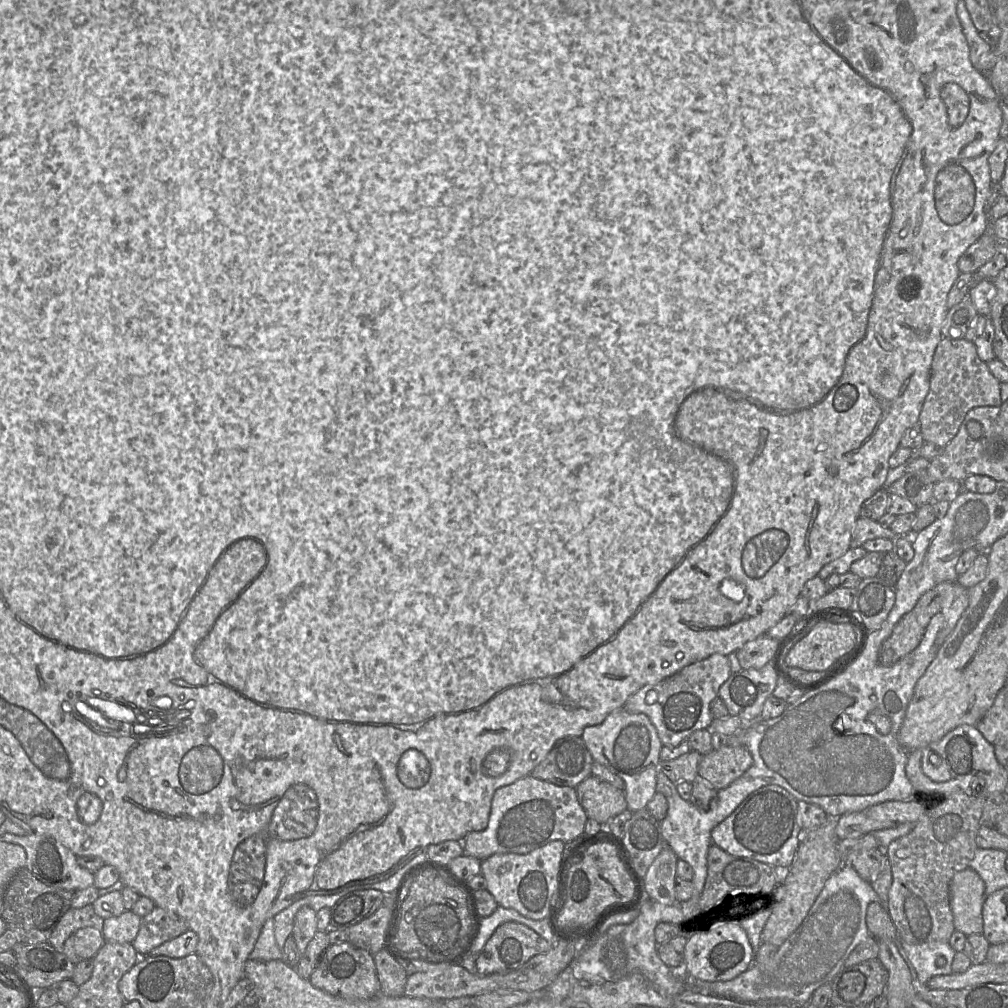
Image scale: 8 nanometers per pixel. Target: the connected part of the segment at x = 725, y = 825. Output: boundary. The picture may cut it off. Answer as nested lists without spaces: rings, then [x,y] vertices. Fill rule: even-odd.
[[[766,785],[751,793],[726,819],[713,828],[712,844],[729,854],[748,857],[772,867],[790,867],[801,839],[798,801],[778,785]]]

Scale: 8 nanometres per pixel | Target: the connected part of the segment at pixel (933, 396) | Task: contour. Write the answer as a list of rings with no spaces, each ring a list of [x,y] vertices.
[[[942,337],[933,356],[930,389],[918,421],[924,442],[946,447],[971,409],[1002,404],[1000,385],[987,363],[979,358],[973,342]]]

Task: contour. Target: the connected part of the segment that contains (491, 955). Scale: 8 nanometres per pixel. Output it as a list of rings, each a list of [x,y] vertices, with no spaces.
[[[508,921],[495,930],[475,964],[480,975],[507,973],[552,947],[552,943],[526,925]]]

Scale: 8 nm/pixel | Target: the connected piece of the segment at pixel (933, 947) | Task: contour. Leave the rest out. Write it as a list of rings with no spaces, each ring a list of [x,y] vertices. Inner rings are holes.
[[[901,941],[901,944],[916,971],[920,985],[926,986],[928,980],[934,976],[953,973],[951,965],[956,952],[948,942],[929,941],[922,944],[909,944]],[[940,956],[946,959],[943,967],[938,967],[935,963]]]

